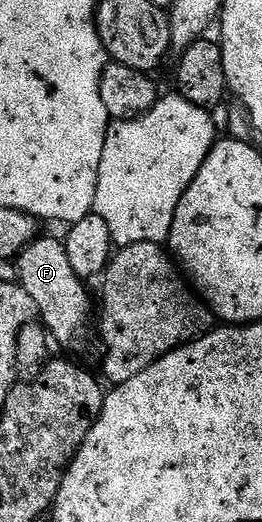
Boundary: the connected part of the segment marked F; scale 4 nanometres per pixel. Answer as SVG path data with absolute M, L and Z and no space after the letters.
M39 236L18 255L16 259L20 272L20 285L32 300L36 300L38 318L46 327L51 339L70 350L78 350L86 342L90 334L90 294L86 291L87 283L76 276L76 268L72 268L72 260L68 260L65 241L61 237L45 238Z

